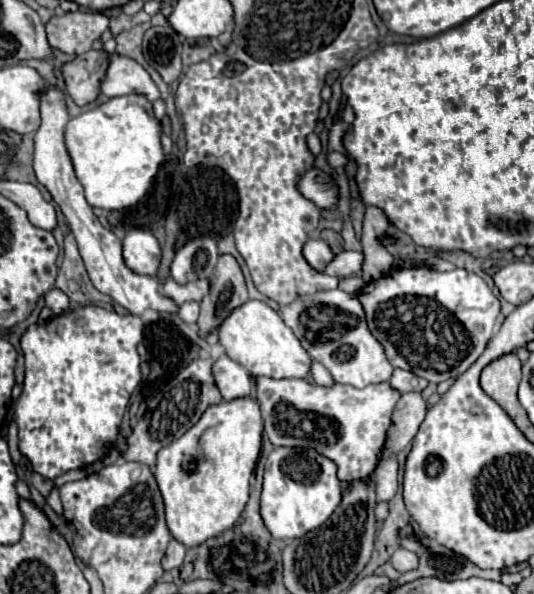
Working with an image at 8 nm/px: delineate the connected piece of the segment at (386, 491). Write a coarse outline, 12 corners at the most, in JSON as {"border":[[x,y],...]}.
{"border":[[396,457],[376,467],[376,497],[390,501],[398,487]]}

